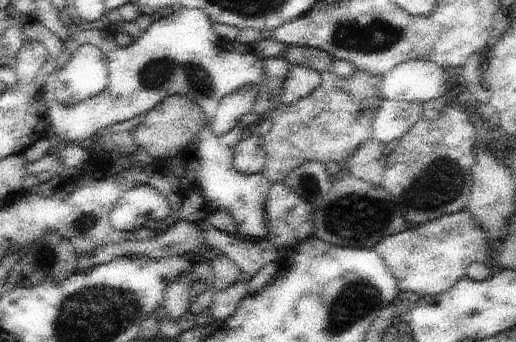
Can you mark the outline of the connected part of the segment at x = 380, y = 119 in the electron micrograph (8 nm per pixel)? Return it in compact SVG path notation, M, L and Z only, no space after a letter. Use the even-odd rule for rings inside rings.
M385 100L372 126L372 137L388 145L422 120L422 104L406 100Z

